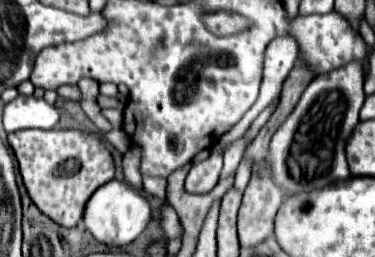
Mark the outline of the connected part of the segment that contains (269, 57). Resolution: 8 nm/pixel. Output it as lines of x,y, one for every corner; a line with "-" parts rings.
288,36
274,38
268,44
266,54
264,54
264,76
262,76
260,96
258,96
256,104
244,114
244,118
218,140
220,144
230,144
240,134
244,134
246,128
256,120
256,116
272,102
272,98
276,98
280,94
282,82
284,82
286,74
290,72
290,68
294,66
296,58
298,58
298,46
292,44
292,36
290,38

